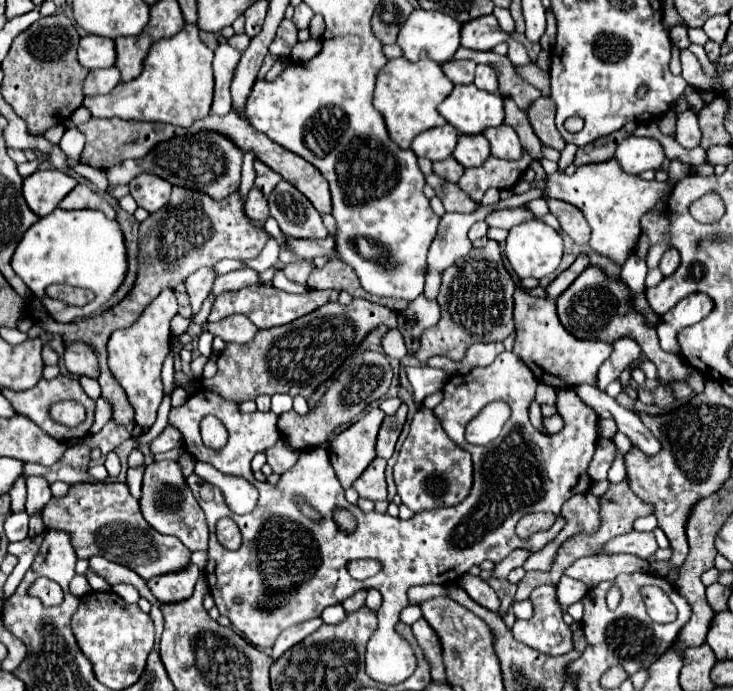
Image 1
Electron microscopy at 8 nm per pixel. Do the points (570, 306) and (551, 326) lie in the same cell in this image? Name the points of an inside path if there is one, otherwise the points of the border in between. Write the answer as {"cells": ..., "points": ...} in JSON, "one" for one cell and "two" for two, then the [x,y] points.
{"cells":"two","points":[[555,301],[560,322],[562,322],[568,332],[577,336],[580,340],[603,340],[613,343]]}

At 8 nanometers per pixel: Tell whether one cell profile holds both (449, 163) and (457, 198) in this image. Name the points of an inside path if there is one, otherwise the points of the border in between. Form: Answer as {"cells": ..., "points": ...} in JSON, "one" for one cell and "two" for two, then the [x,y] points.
{"cells":"two","points":[[433,173],[437,174],[438,176],[440,176],[440,178],[443,178],[448,182],[458,183]]}

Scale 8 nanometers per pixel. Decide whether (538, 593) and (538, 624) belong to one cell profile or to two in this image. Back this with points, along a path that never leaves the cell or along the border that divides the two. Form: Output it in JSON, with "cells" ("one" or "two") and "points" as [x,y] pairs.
{"cells":"one","points":[[535,600],[537,617]]}

